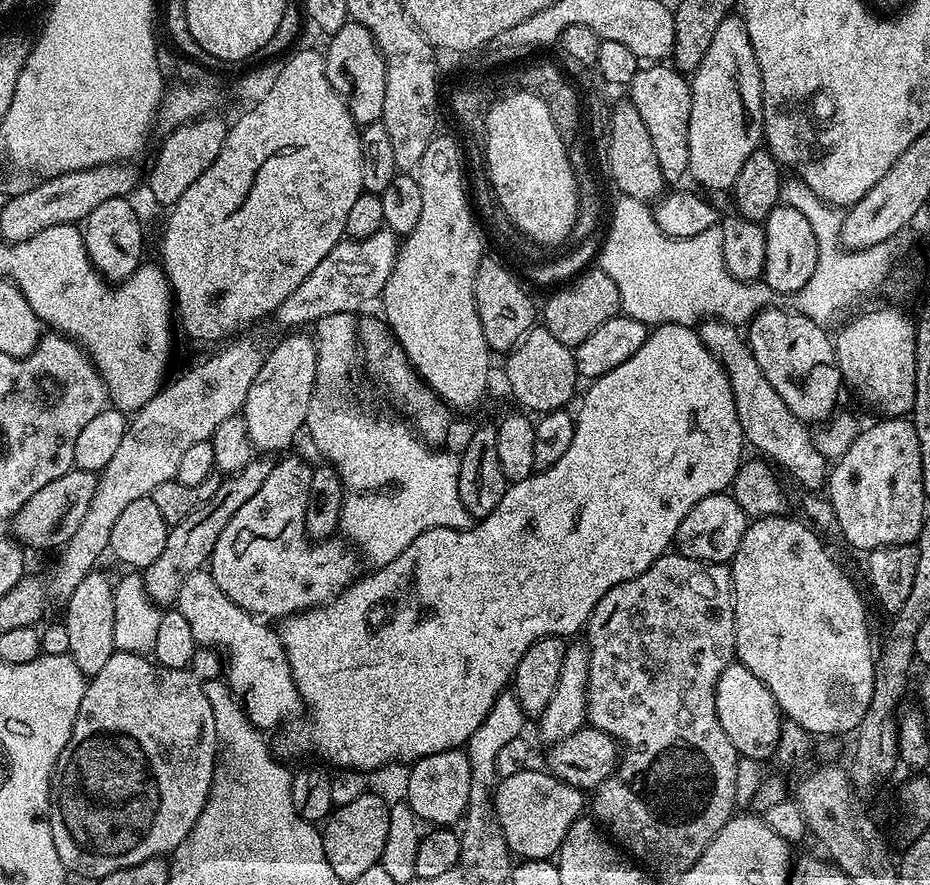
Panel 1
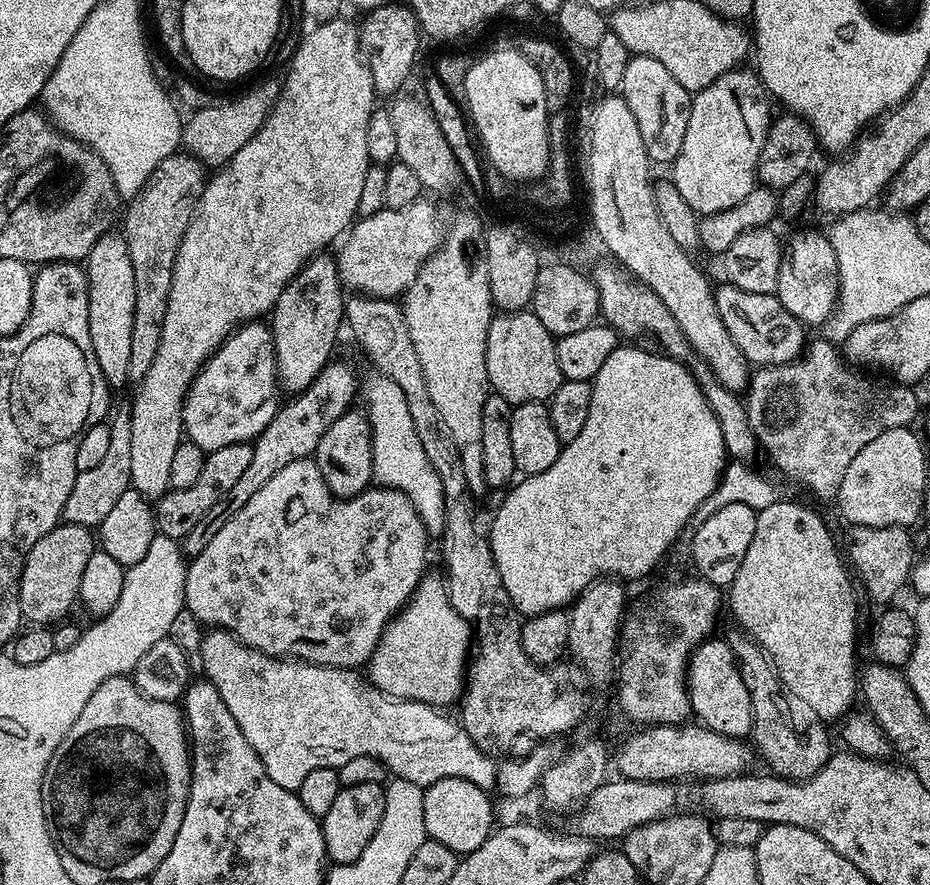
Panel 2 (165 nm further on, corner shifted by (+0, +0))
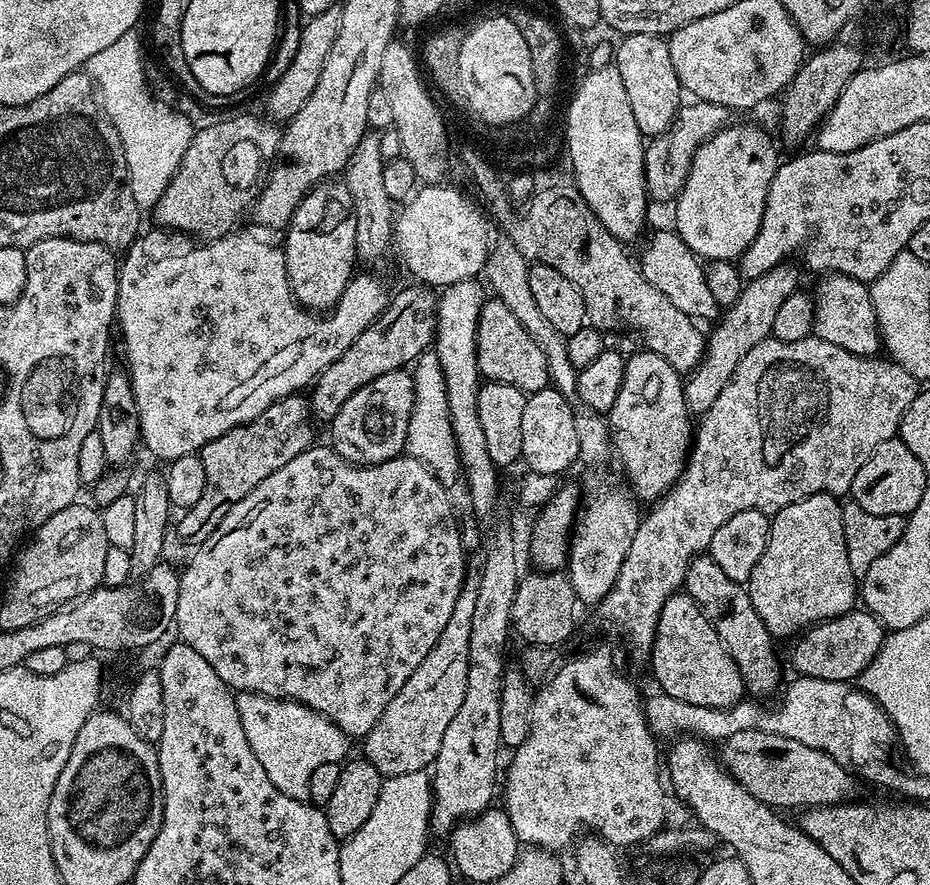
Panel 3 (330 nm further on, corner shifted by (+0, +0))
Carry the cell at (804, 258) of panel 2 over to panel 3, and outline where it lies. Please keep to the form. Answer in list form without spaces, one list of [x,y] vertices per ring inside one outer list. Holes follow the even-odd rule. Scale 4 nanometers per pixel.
[[[828,274],[821,280],[824,281],[814,293],[815,336],[826,342],[834,342],[834,346],[842,346],[842,350],[850,350],[859,356],[875,357],[881,351],[882,341],[869,285],[865,281],[839,274]]]

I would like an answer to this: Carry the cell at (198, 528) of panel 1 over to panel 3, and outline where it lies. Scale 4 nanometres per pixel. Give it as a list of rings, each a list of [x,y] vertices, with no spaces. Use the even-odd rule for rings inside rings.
[[[419,282],[413,283],[411,286],[413,288],[404,288],[397,296],[395,293],[383,314],[366,330],[362,330],[362,334],[354,342],[354,346],[350,346],[350,350],[346,350],[346,354],[342,354],[342,358],[338,358],[330,366],[326,366],[324,373],[316,377],[310,388],[310,393],[312,392],[310,408],[317,421],[331,422],[338,414],[338,410],[342,410],[342,402],[346,402],[346,398],[350,398],[350,394],[354,394],[362,386],[366,386],[366,382],[370,382],[374,378],[382,378],[382,374],[399,372],[408,366],[411,360],[412,363],[419,361],[420,355],[429,351],[436,334],[436,301],[438,296],[431,287]]]

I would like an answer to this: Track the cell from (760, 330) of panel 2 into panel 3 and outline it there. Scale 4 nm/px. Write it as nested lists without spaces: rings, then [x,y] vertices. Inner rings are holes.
[[[675,230],[668,232],[656,232],[648,240],[648,245],[644,248],[644,253],[638,256],[640,274],[650,282],[650,286],[658,286],[682,314],[692,317],[697,322],[715,321],[718,316],[718,305],[714,294],[710,294],[710,286],[706,286],[705,265],[700,257],[695,256],[682,242],[682,238]]]

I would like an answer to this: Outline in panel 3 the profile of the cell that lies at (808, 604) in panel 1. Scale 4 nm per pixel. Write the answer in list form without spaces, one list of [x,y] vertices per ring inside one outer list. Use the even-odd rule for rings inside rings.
[[[828,492],[822,494],[814,494],[802,498],[798,502],[794,502],[790,506],[786,506],[781,512],[775,513],[771,517],[772,529],[768,535],[766,542],[766,550],[762,554],[762,558],[758,558],[758,566],[754,566],[754,574],[750,574],[747,582],[747,590],[750,594],[750,602],[754,602],[754,610],[758,610],[758,614],[762,618],[762,622],[768,627],[768,633],[774,638],[780,636],[795,637],[804,631],[805,628],[811,628],[814,624],[821,624],[823,620],[829,620],[835,616],[841,616],[847,612],[853,611],[855,602],[858,600],[858,577],[850,570],[850,558],[846,558],[846,534],[842,534],[842,504],[835,496],[831,496]]]

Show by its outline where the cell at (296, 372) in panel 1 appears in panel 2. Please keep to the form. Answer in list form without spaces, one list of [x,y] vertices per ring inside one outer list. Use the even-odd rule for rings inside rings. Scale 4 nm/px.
[[[331,255],[312,257],[308,265],[286,285],[270,313],[272,341],[276,351],[276,374],[285,393],[306,390],[333,359],[336,335],[345,323],[346,292],[340,282],[336,261]]]

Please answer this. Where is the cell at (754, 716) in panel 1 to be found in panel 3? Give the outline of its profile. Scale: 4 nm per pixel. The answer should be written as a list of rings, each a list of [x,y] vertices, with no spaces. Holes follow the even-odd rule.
[[[687,594],[672,596],[662,606],[662,614],[658,618],[656,637],[652,643],[652,676],[661,693],[670,698],[678,698],[682,702],[690,702],[690,706],[710,706],[711,708],[732,708],[738,701],[745,699],[746,689],[742,682],[742,674],[738,674],[738,666],[734,666],[734,658],[722,646],[722,638],[710,626],[706,614],[702,614],[699,606]]]

